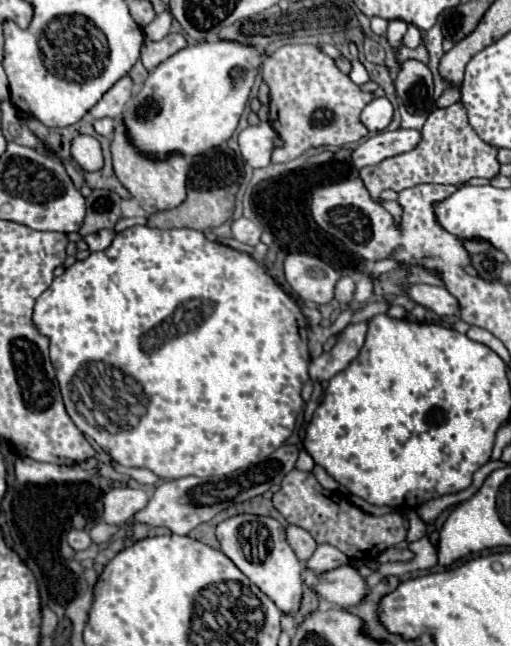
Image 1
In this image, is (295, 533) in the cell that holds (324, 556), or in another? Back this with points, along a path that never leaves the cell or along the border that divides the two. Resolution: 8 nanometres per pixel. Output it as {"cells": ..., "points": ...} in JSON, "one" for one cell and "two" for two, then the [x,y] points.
{"cells":"two","points":[[305,565],[305,563],[312,557],[312,554],[316,551],[318,544]]}

